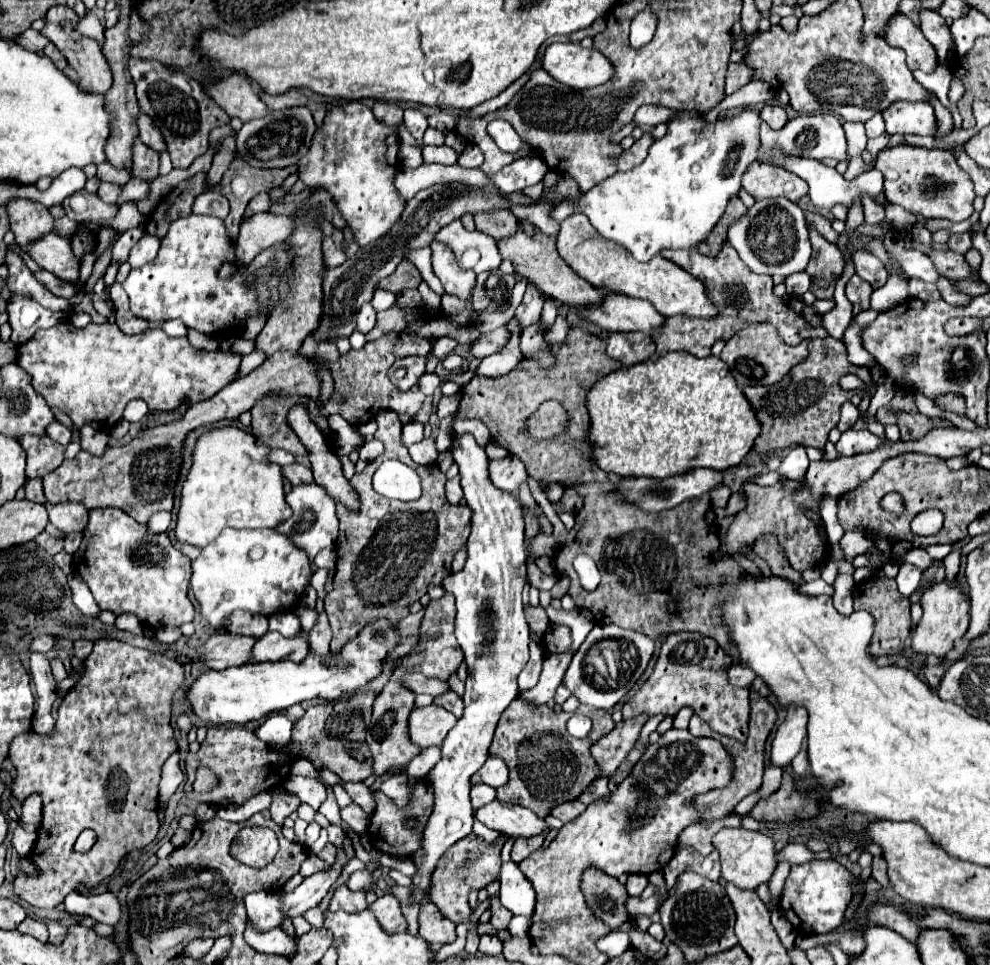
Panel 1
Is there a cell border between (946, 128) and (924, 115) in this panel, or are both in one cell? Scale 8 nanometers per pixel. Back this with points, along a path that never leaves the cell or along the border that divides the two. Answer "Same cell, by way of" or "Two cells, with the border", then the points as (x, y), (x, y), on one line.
Two cells, with the border (928, 101), (928, 104), (930, 104), (930, 106), (932, 106), (932, 108), (934, 109), (934, 114), (937, 120), (937, 132), (935, 137)

